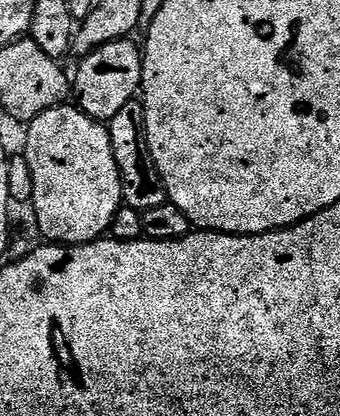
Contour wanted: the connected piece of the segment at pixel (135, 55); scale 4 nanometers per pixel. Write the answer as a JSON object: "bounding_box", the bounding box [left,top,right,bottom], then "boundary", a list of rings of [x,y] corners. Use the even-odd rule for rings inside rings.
{"bounding_box":[74,38,144,121],"boundary":[[[131,38],[110,41],[98,49],[94,49],[89,55],[79,60],[80,68],[74,71],[74,99],[80,110],[86,112],[91,119],[107,121],[114,117],[128,103],[133,102],[140,95],[140,82],[142,81],[142,69],[144,68],[144,56],[141,48],[132,44]]]}

